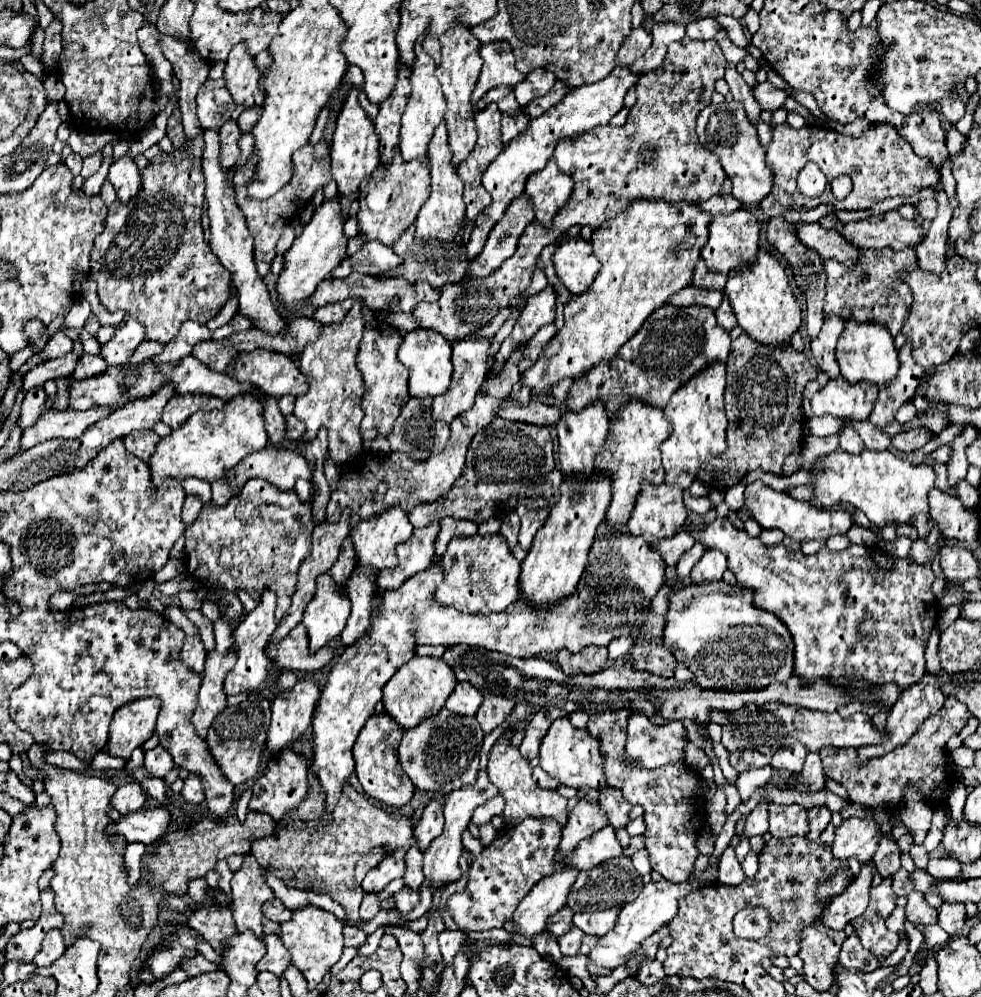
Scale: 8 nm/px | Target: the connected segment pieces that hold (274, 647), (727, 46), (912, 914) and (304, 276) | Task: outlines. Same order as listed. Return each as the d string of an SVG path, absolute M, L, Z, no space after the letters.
M300 623L285 638L277 642L268 642L264 651L273 660L271 662L281 668L307 670L307 658L310 653L305 626Z
M719 32L717 42L719 42L719 46L721 46L723 56L725 56L727 62L735 62L735 64L737 64L737 62L745 60L745 50L743 50L743 48L737 48L737 46L727 38L727 32Z
M911 892L907 896L907 920L913 920L913 924L935 924L937 922L937 910L931 908L925 900L925 894Z
M337 198L323 202L321 208L315 210L311 222L305 226L303 234L295 238L293 246L285 252L283 260L283 272L277 278L277 298L285 306L295 306L301 302L307 302L313 292L317 290L319 282L325 280L325 276L339 266L339 262L345 258L347 250L347 238L343 234L343 216Z

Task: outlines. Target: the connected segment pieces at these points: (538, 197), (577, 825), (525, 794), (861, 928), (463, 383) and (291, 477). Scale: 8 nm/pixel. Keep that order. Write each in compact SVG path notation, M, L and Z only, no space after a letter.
M551 158L543 170L537 170L533 176L527 178L525 196L533 204L535 220L539 224L549 226L559 208L569 200L571 190L573 180L567 174L563 174Z
M589 798L579 800L579 804L569 814L567 826L563 828L563 836L561 836L561 844L559 844L559 856L565 858L565 856L573 854L573 850L577 848L577 844L583 838L591 836L593 832L597 832L607 825L609 822L595 800L589 800Z
M507 732L501 740L497 740L491 748L489 756L489 766L487 774L489 780L499 788L499 794L505 798L505 808L503 808L503 818L507 826L517 826L523 818L555 818L561 826L567 822L567 798L557 794L557 790L543 790L539 788L533 778L531 778L531 766L529 762L519 754L519 748L511 746L509 738L513 732Z
M883 878L879 886L871 888L867 910L851 922L861 944L875 956L889 956L899 946L899 934L891 932L885 924L895 910L895 900L897 896L891 888L891 878Z
M465 338L457 340L453 344L453 378L449 384L449 390L437 398L433 398L433 418L451 422L455 416L469 410L475 402L475 394L481 388L485 376L487 376L487 358L491 352L491 340L493 338Z
M271 446L249 454L239 462L239 466L227 472L231 480L233 494L239 494L249 478L263 478L275 484L279 490L291 490L297 478L311 480L313 466L295 450L275 450Z

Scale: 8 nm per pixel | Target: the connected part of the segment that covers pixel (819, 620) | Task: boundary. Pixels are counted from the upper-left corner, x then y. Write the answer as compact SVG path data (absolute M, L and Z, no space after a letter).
M715 518L707 526L699 524L697 528L689 528L689 532L693 532L695 540L705 548L725 552L729 570L735 572L737 582L743 588L755 590L755 606L773 612L789 628L795 642L795 674L805 682L813 682L817 676L845 676L879 686L895 682L905 690L919 682L927 672L923 652L939 618L939 606L931 592L935 574L929 564L915 564L913 560L901 560L879 552L879 548L865 548L859 544L851 544L841 552L823 548L813 556L805 556L783 544L765 546L759 538L749 536L727 518Z

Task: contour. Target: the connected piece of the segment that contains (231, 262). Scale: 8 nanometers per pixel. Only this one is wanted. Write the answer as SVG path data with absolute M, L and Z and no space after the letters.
M205 130L203 132L205 138L205 148L203 148L203 174L205 174L205 202L207 202L207 214L211 220L211 248L215 252L215 256L221 260L221 264L233 274L233 282L235 288L239 292L239 312L251 320L255 320L255 326L265 330L267 334L279 334L281 330L285 330L287 322L277 314L267 286L263 284L263 280L259 278L255 264L253 264L253 236L247 230L245 224L245 216L235 200L235 190L233 190L233 182L229 180L229 168L221 166L221 144L219 144L219 130Z

